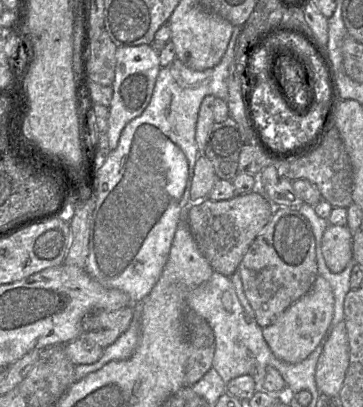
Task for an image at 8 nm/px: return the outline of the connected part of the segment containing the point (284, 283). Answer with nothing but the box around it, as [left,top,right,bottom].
[238,207,318,328]

